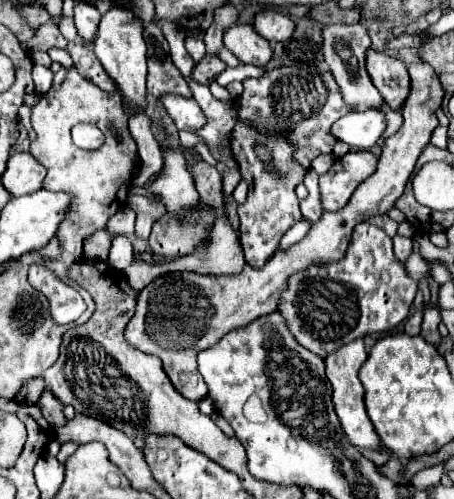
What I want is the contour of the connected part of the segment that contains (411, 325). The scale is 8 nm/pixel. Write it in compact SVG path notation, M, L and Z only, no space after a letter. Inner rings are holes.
M418 306L416 312L406 320L406 334L416 336L420 332L420 316L422 316L422 308Z

